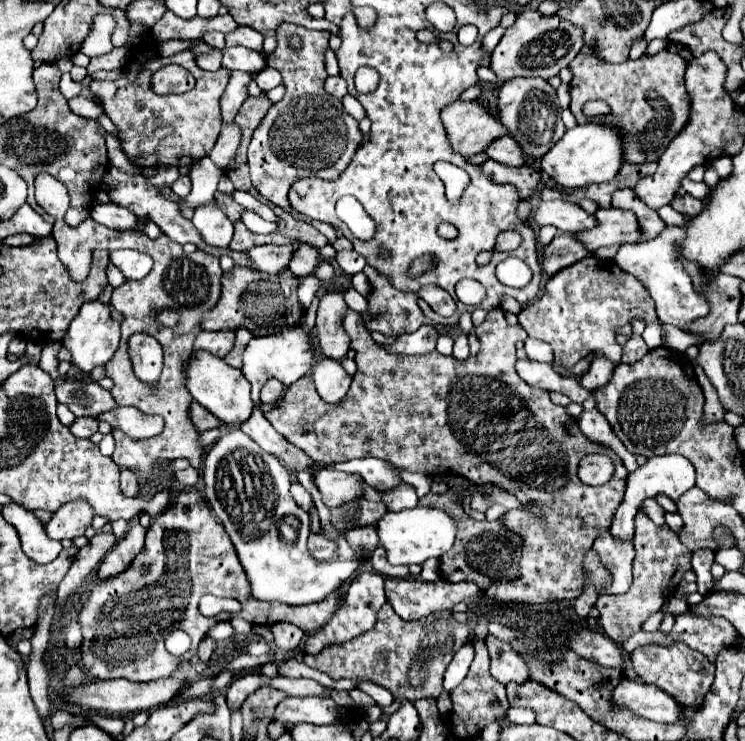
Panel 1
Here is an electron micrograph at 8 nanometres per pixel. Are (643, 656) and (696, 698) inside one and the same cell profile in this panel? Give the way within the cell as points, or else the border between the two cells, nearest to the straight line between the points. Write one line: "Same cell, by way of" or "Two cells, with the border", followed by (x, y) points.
Same cell, by way of (663, 679), (673, 690)

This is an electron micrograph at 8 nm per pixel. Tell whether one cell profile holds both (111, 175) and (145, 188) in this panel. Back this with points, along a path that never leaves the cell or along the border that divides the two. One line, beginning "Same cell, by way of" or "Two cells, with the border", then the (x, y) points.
Same cell, by way of (132, 179)

